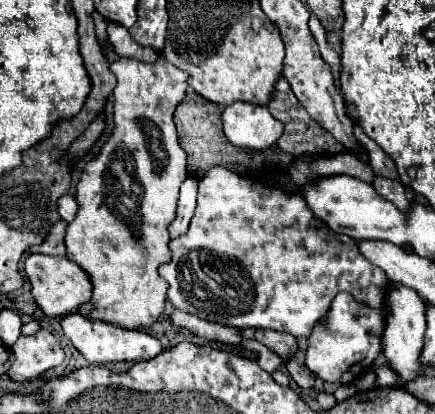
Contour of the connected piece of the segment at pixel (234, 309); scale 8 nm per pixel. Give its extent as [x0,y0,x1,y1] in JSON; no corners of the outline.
[160,167,390,337]

